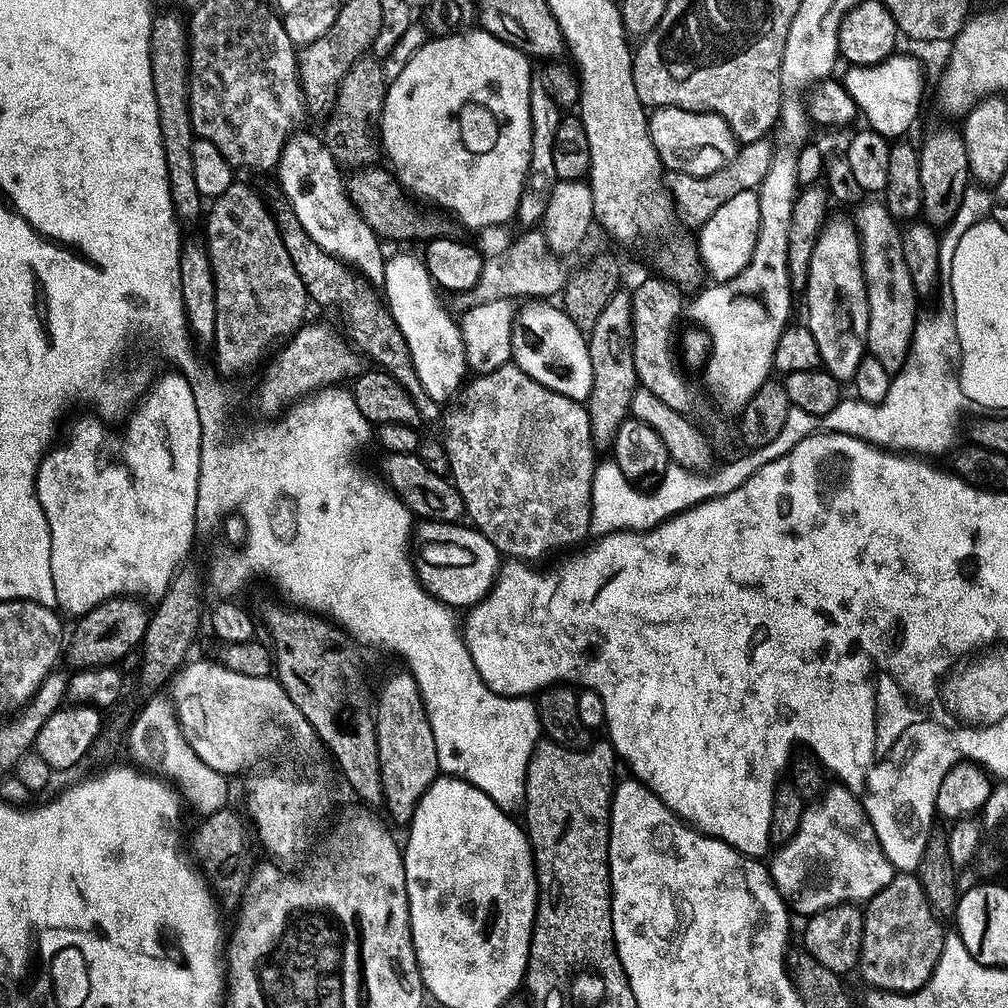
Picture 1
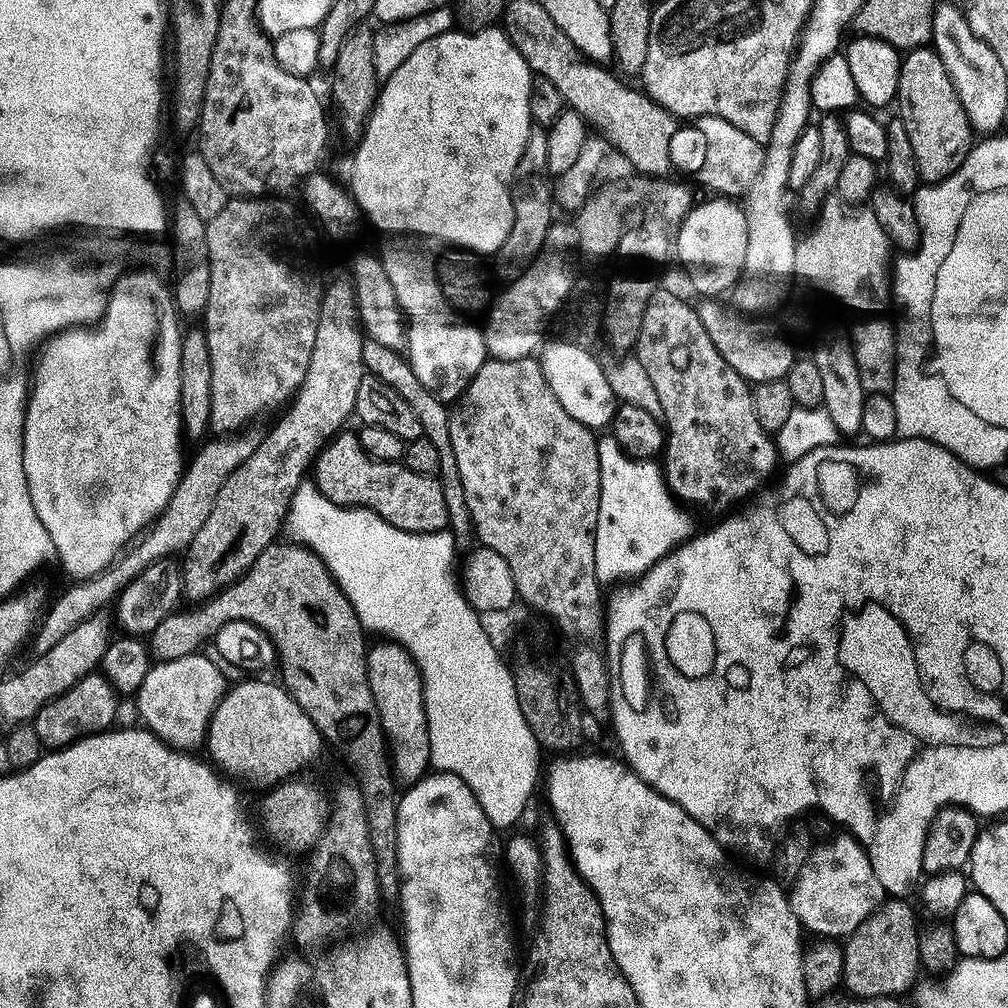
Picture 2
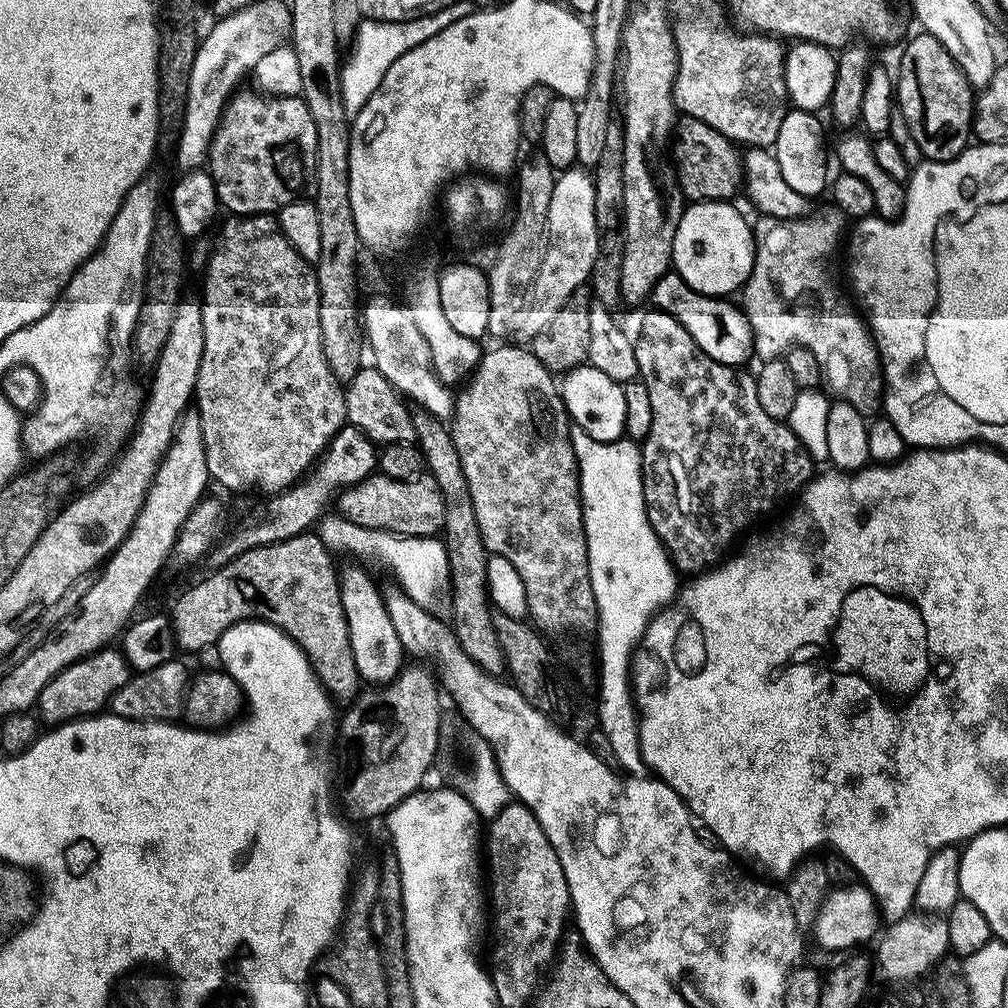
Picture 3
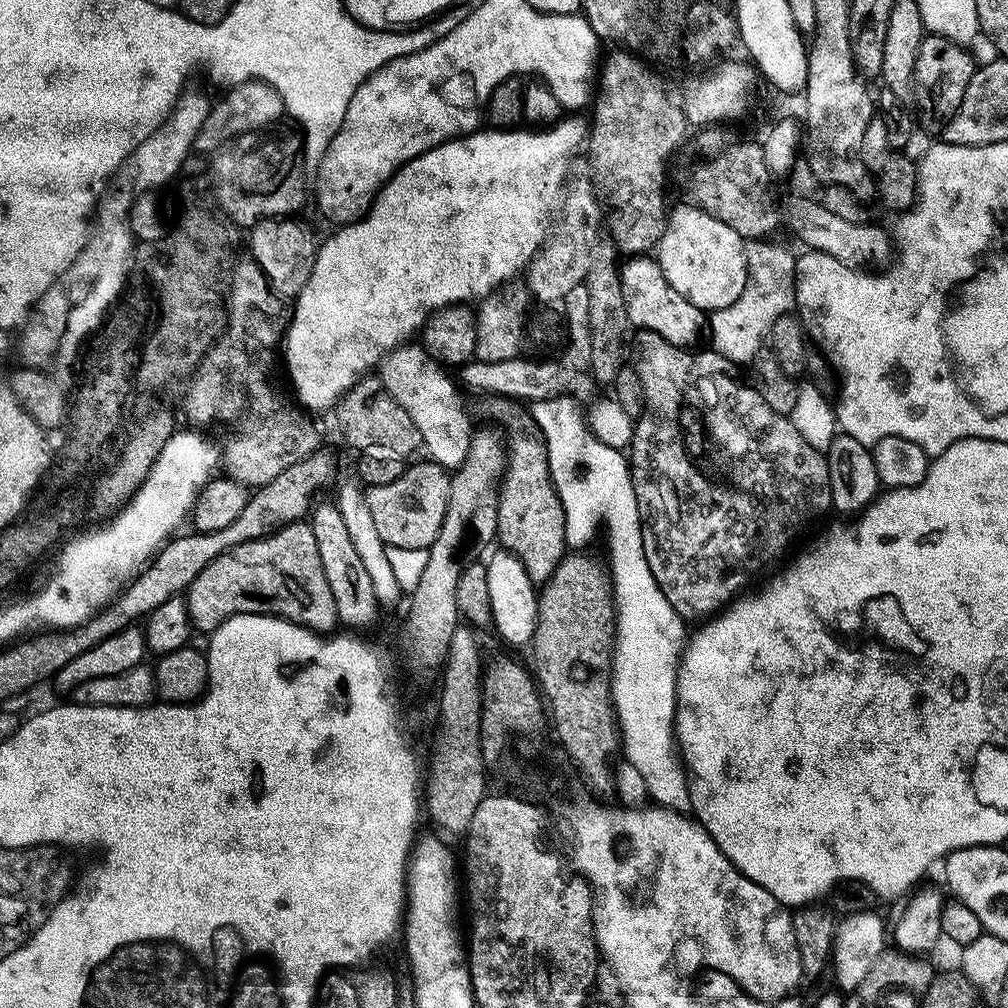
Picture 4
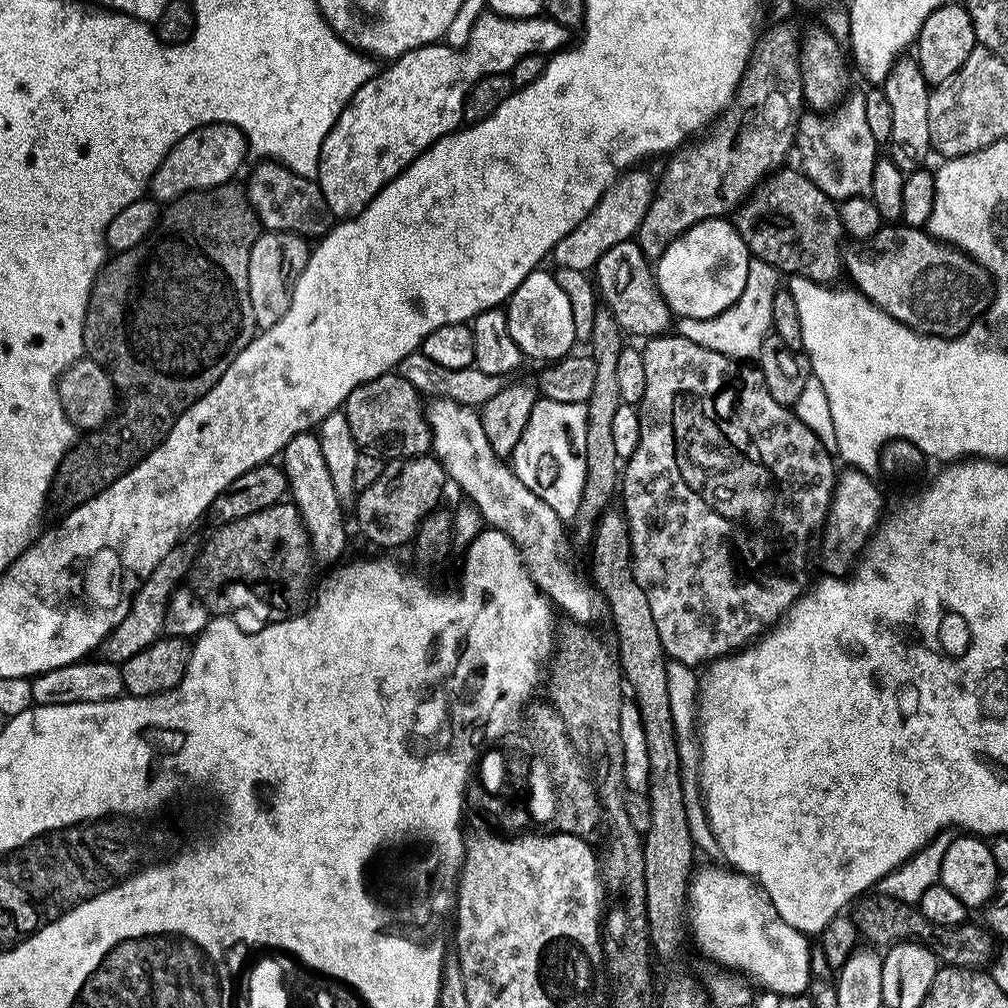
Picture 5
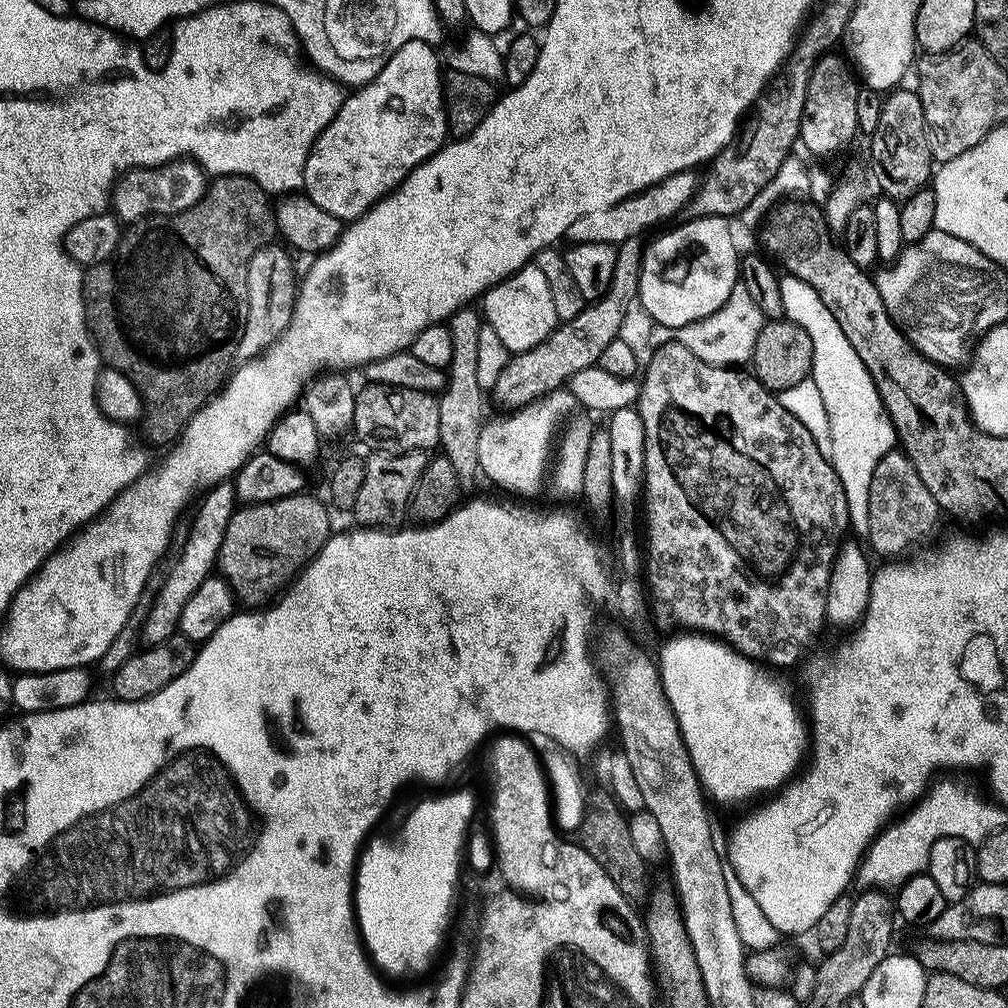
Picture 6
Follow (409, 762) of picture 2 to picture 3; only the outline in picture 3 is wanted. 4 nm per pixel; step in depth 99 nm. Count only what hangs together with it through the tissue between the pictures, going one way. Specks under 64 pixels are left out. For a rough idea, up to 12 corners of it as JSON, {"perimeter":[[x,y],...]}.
{"perimeter":[[362,568],[340,572],[354,666],[392,684],[406,653],[385,593]]}

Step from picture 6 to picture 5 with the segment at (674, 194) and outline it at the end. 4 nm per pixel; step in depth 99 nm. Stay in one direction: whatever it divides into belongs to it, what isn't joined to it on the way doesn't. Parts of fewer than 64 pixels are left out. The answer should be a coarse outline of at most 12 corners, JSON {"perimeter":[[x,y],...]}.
{"perimeter":[[644,170],[623,173],[562,242],[560,268],[591,273],[640,231],[656,197]]}

